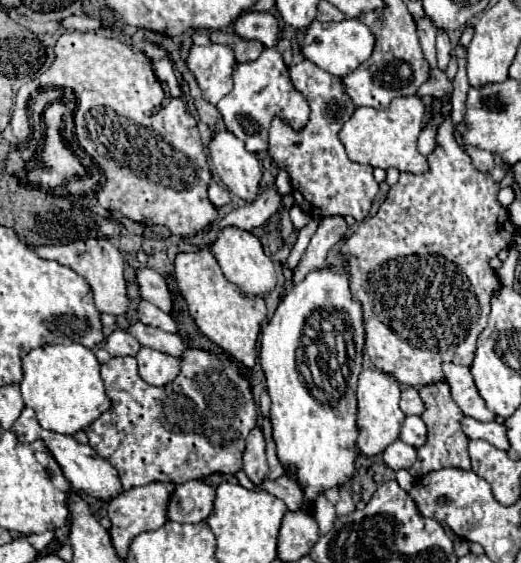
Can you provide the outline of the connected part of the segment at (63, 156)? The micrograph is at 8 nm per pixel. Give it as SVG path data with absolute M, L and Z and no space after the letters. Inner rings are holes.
M62 101L50 105L44 111L46 135L44 135L42 151L36 157L36 165L30 167L26 173L26 179L32 185L42 185L42 187L54 189L72 177L84 177L86 175L86 169L66 149L66 145L62 141L62 135L60 135L62 113L64 113Z

